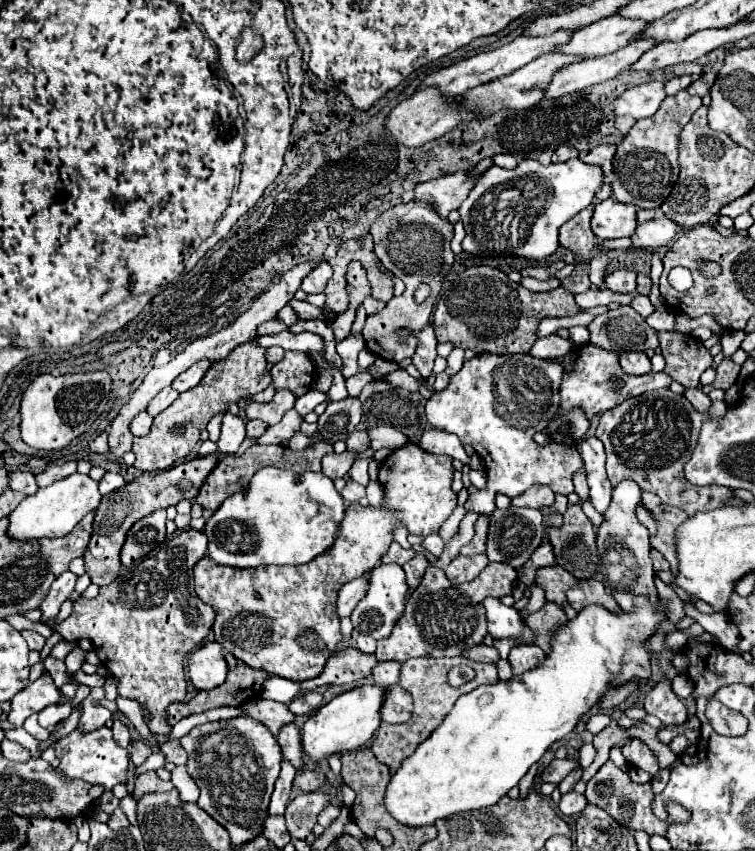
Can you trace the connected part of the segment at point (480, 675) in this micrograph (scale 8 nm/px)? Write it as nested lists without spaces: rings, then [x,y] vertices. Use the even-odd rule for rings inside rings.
[[[423,657],[423,659],[409,659],[409,661],[405,661],[401,665],[401,681],[399,681],[399,685],[413,695],[415,711],[413,711],[413,717],[405,725],[381,723],[381,727],[377,729],[377,737],[375,737],[373,745],[371,745],[371,749],[373,749],[375,757],[379,759],[379,763],[385,763],[389,769],[399,769],[403,759],[407,759],[417,749],[417,745],[423,743],[439,727],[441,719],[445,719],[445,715],[453,709],[455,701],[461,695],[473,691],[479,685],[495,683],[495,681],[497,681],[497,667],[495,665],[475,663],[475,661],[469,661],[465,657],[451,657],[451,659],[445,657],[445,659],[435,659],[435,661],[429,661],[427,657]],[[455,665],[469,665],[475,671],[475,679],[465,683],[465,685],[461,685],[461,687],[451,687],[447,683],[447,673]]]

